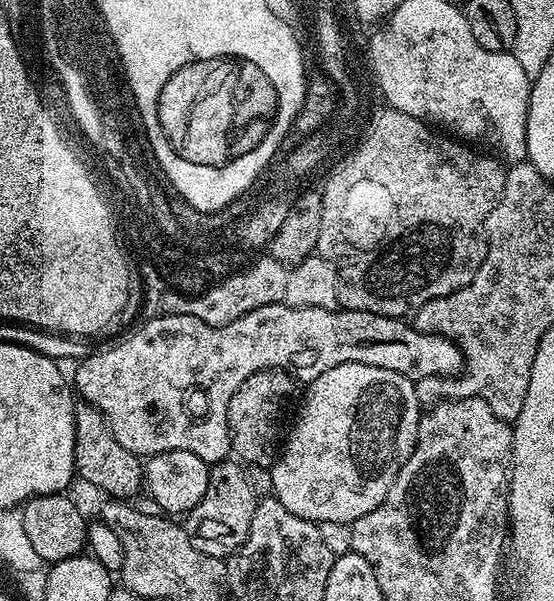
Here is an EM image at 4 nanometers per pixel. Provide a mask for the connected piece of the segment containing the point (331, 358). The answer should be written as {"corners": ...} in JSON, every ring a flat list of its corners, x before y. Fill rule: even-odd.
{"corners":[[280,302,263,305,222,327,212,327,199,321,199,317,190,315,158,314,154,318,150,323,142,322,130,339,106,351,94,350,76,364,76,394,105,418,115,441,138,457,158,455,164,451,186,451,195,453,210,465,228,460,231,444,227,409,231,405,231,397,235,397,235,389,239,389,247,377,260,371,287,371,308,385,315,377,327,373,327,369,348,363,391,369,414,381,429,379,432,375,456,376,463,367,461,348,453,340,442,335,428,335,408,322,366,311,328,311,291,307]]}

